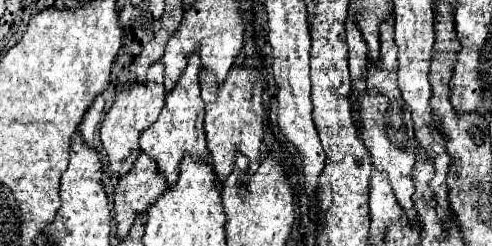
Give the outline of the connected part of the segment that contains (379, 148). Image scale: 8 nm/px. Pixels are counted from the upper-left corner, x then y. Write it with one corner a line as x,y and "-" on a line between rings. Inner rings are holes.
389,17
381,25
381,57
373,65
369,61
367,73
367,93
361,97
361,129
359,137
369,151
373,165
377,171
385,171
391,183
391,189
397,197
399,207
407,213
409,221
417,221
417,211
413,205
413,181
411,173
417,159
417,141
413,133
411,113
401,99
401,91
397,87
397,45
393,41
393,17

